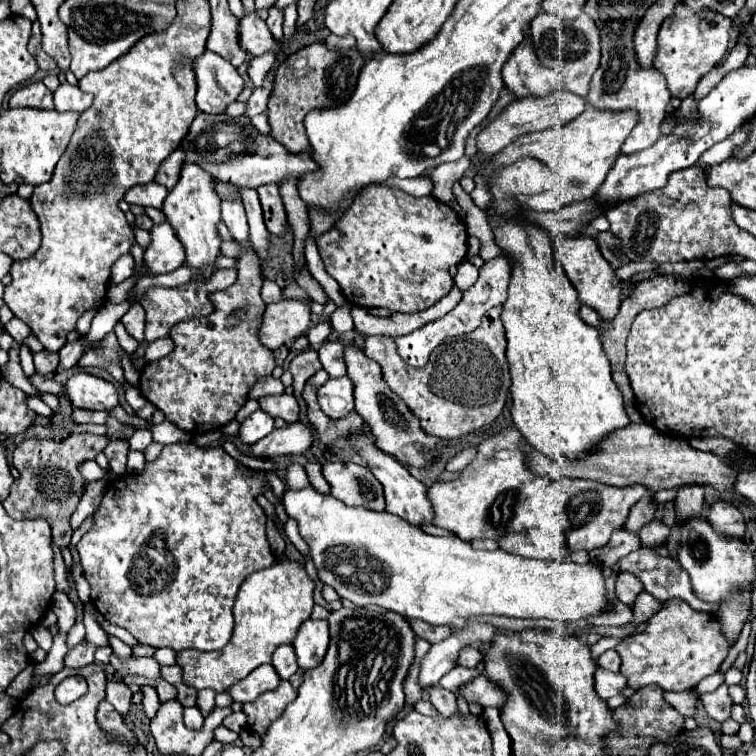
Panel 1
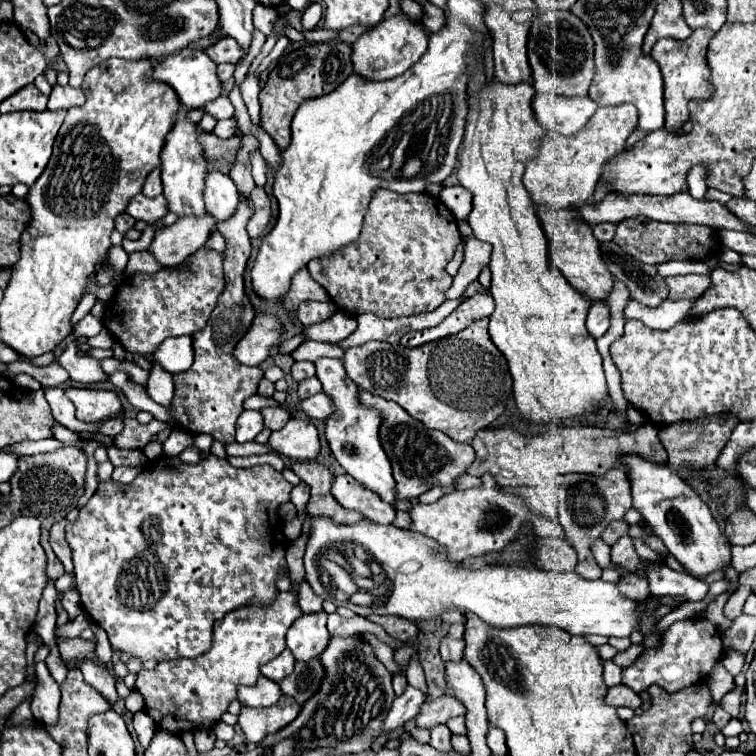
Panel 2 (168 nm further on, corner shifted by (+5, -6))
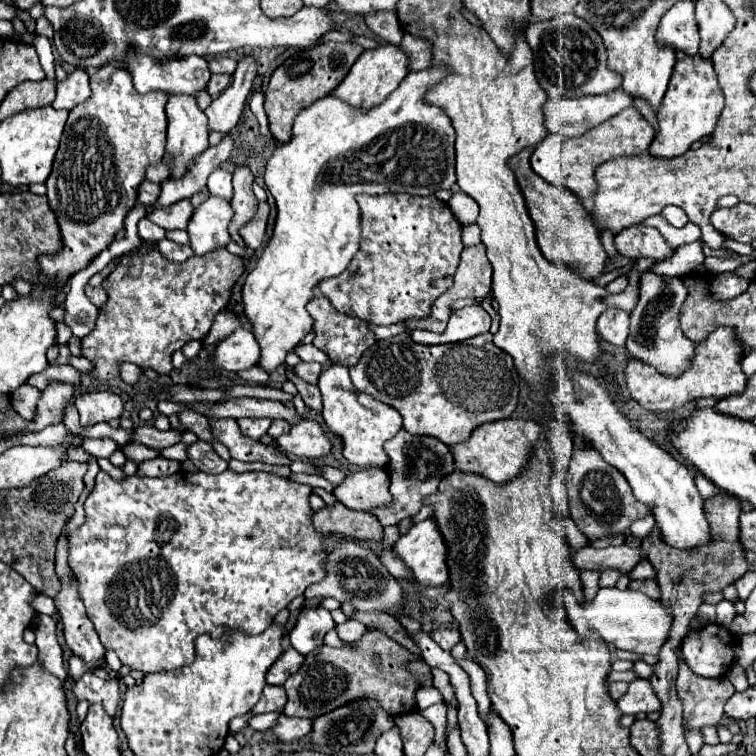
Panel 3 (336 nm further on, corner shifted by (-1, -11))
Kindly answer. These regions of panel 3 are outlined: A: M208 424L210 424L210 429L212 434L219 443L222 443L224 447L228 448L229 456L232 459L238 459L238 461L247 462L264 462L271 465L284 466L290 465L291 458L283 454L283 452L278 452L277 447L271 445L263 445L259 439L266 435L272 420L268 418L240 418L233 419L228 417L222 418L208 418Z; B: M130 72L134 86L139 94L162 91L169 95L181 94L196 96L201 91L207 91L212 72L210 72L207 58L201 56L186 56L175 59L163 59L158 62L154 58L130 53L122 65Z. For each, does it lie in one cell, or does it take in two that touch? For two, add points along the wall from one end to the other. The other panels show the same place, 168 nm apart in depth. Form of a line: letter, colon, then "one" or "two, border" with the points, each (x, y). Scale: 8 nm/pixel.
A: two, border (238, 420), (237, 424), (241, 432), (249, 438), (258, 440)
B: one

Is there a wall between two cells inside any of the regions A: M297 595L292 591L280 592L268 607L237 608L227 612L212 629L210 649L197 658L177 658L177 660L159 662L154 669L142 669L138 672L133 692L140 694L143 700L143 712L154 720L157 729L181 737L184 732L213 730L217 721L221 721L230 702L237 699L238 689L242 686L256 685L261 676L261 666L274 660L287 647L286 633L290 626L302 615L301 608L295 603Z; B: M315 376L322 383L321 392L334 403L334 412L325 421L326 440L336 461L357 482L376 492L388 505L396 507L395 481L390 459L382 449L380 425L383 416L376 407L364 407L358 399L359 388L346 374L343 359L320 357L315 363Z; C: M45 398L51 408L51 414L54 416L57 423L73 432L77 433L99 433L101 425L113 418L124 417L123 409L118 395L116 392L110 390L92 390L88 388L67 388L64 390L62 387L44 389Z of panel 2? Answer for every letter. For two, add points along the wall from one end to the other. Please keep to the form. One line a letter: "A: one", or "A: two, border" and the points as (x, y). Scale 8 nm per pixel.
A: one
B: one
C: two, border (65, 390), (78, 419), (97, 421), (121, 409)

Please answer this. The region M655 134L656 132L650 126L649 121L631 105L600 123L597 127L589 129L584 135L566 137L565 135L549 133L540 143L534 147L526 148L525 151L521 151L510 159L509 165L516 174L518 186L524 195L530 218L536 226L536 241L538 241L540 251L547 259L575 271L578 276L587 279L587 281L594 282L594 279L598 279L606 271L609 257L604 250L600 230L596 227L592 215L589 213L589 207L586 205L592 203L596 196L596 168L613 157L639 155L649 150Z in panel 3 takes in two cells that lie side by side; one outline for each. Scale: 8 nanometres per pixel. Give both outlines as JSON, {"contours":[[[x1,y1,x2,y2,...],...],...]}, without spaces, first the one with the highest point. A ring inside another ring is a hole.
{"contours":[[[628,106,610,119,589,129,584,135,566,137,549,133,540,143,534,146,530,156,532,171,548,183,566,187,581,202,590,204,596,196,596,168,602,163,618,156,633,156,649,150,656,132,649,121,634,106]],[[528,147,525,151,521,151,518,155,514,155,510,159,509,165,514,170,514,174,518,179,518,186,522,190,526,207,530,213,530,218,534,221,536,226,536,241,540,246,540,251,551,262,558,263,571,271,578,273,578,276,587,279,587,281,593,281,598,279,600,275,606,271,608,264,608,255,604,250,604,246,601,241,600,230,596,227,591,213,589,213,589,207,586,203,583,203,572,193,572,191,566,189,566,187,555,186,548,183,546,180,539,177,536,172,532,171,530,166,530,156,532,155,534,147]]]}

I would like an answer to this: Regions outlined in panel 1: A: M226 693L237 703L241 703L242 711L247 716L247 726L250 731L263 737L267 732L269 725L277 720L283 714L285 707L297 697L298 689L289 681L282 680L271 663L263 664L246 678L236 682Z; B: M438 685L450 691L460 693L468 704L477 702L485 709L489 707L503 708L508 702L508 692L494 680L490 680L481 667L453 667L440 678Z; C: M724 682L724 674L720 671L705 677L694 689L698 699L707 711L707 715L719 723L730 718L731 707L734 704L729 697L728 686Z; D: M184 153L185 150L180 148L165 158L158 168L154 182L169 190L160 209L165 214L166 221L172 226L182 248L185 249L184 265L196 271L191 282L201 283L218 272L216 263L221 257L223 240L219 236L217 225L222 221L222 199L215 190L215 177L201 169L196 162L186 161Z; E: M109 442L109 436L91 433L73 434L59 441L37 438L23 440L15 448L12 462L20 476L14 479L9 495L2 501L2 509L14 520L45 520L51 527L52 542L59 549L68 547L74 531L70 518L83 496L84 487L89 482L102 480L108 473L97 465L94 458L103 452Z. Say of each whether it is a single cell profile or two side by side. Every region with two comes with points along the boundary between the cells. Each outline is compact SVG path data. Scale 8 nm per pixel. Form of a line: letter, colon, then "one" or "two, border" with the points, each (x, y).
A: two, border (282, 681), (275, 688), (265, 691), (252, 701), (245, 702), (242, 705)
B: two, border (481, 670), (478, 675), (460, 686), (457, 691)
C: two, border (723, 683), (712, 691), (705, 693), (700, 699)
D: two, border (185, 160), (181, 164), (176, 184), (169, 190)
E: two, border (94, 459), (86, 459), (78, 466), (85, 485)

